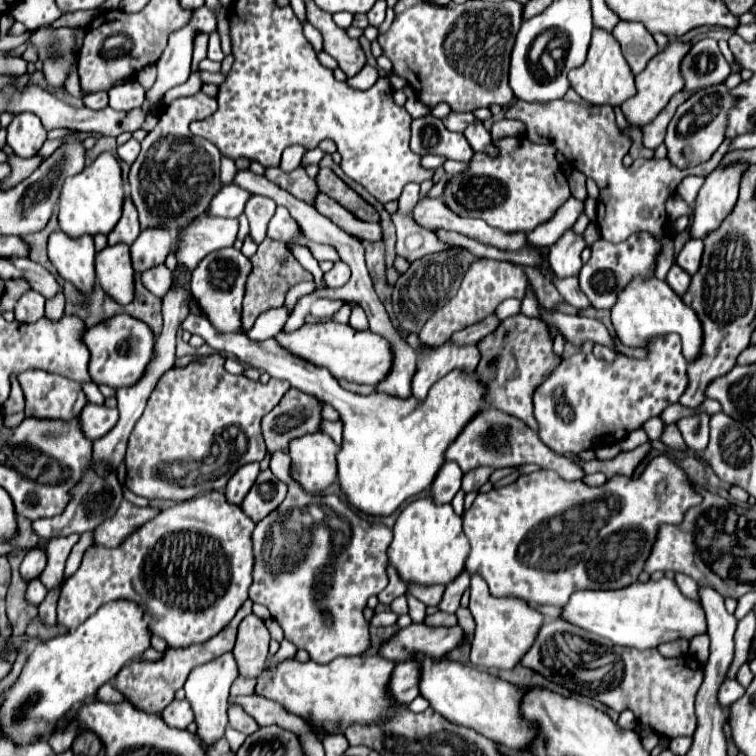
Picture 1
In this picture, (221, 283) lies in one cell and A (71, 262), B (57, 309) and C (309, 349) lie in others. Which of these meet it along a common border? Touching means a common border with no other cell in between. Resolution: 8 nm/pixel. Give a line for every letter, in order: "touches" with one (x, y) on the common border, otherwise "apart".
A: apart
B: apart
C: apart

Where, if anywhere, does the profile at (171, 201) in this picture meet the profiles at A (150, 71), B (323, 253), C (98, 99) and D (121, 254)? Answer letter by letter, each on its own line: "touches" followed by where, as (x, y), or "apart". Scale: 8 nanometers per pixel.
A: apart
B: apart
C: apart
D: apart

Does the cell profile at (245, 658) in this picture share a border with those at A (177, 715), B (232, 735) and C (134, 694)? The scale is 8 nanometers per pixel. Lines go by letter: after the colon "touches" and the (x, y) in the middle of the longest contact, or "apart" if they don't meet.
A: apart
B: apart
C: touches (237, 629)

